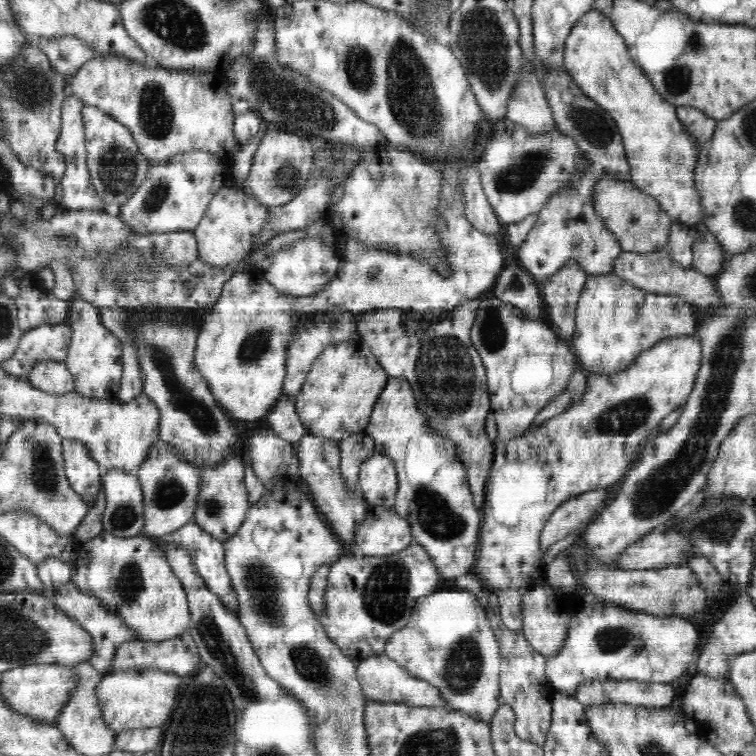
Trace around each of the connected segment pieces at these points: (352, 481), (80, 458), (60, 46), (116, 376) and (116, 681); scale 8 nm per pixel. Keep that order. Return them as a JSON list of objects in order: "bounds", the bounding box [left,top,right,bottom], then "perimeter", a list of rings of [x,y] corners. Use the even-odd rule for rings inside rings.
[{"bounds":[339,430,376,491],"perimeter":[[[364,430],[342,440],[339,446],[341,449],[340,475],[344,477],[346,487],[353,491],[359,488],[358,478],[361,464],[370,458],[370,455],[376,453],[375,443]]]},{"bounds":[62,439,104,504],"perimeter":[[[64,439],[62,444],[65,473],[72,489],[84,501],[93,504],[100,492],[104,471],[82,442]]]},{"bounds":[35,35,95,87],"perimeter":[[[76,35],[61,37],[39,37],[35,39],[36,45],[50,59],[54,71],[66,79],[66,86],[70,87],[71,78],[76,71],[91,58],[95,57],[94,49],[86,45]]]},{"bounds":[64,296,123,402],"perimeter":[[[77,296],[70,301],[68,325],[72,336],[64,363],[74,377],[75,391],[85,397],[118,402],[123,374],[123,344],[100,322],[98,307]]]},{"bounds":[95,670,186,735],"perimeter":[[[126,670],[103,675],[95,691],[106,726],[116,735],[123,730],[145,729],[162,726],[179,698],[178,688],[186,676],[162,670]]]}]

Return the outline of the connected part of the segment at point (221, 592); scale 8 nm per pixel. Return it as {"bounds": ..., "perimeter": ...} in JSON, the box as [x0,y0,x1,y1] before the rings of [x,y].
{"bounds":[157,522,238,612],"perimeter":[[[194,522],[185,524],[178,528],[177,531],[162,535],[157,539],[162,547],[164,547],[166,543],[174,542],[182,545],[182,549],[186,549],[188,556],[192,557],[192,562],[196,565],[196,570],[206,583],[206,587],[222,599],[222,603],[224,603],[226,609],[230,609],[230,612],[238,611],[238,597],[236,596],[236,591],[233,589],[232,579],[225,565],[224,554],[226,554],[226,543],[214,538],[210,533],[207,533],[200,525]]]}

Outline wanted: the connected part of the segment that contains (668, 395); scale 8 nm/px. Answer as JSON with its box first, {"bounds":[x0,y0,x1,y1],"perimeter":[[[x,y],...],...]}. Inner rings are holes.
{"bounds":[474,334,702,630],"perimeter":[[[698,334],[658,341],[652,348],[641,352],[634,364],[622,372],[586,374],[586,392],[582,394],[582,400],[574,402],[562,414],[542,422],[538,428],[531,427],[522,436],[504,443],[493,443],[494,460],[485,486],[480,553],[474,574],[484,582],[487,592],[494,592],[498,597],[502,622],[510,630],[523,628],[522,605],[527,589],[545,583],[549,558],[542,554],[539,536],[550,515],[569,498],[612,486],[628,473],[637,458],[640,443],[653,437],[660,421],[686,402],[694,388],[701,362],[702,345]],[[542,452],[546,452],[544,460],[540,458]]]}

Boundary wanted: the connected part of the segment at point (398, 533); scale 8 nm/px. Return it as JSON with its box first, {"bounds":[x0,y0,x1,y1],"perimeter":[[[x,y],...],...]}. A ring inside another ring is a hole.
{"bounds":[354,508,413,556],"perimeter":[[[368,508],[368,516],[354,534],[354,550],[363,556],[389,556],[404,550],[413,541],[410,523],[395,510]]]}

